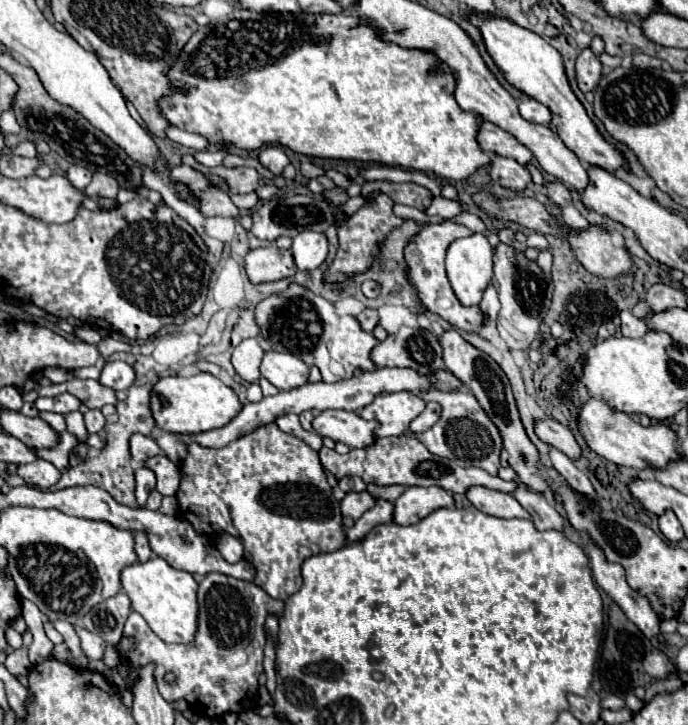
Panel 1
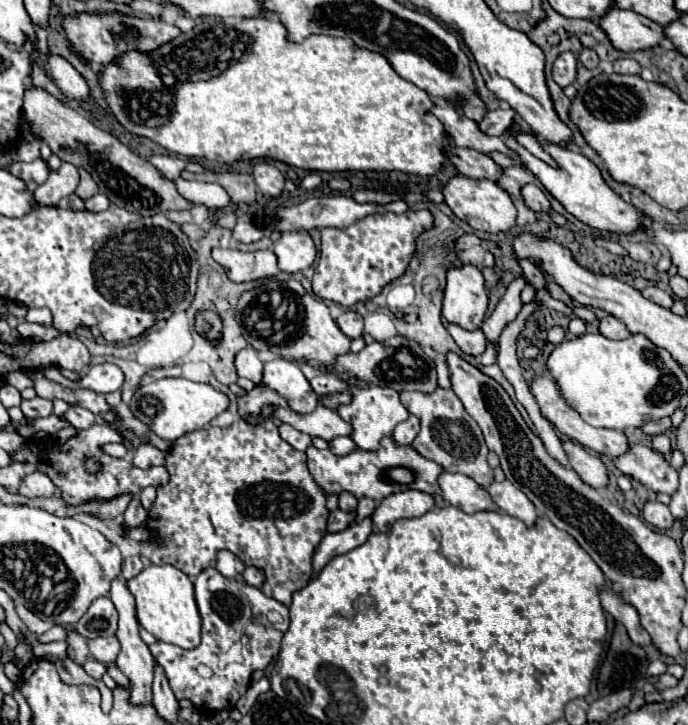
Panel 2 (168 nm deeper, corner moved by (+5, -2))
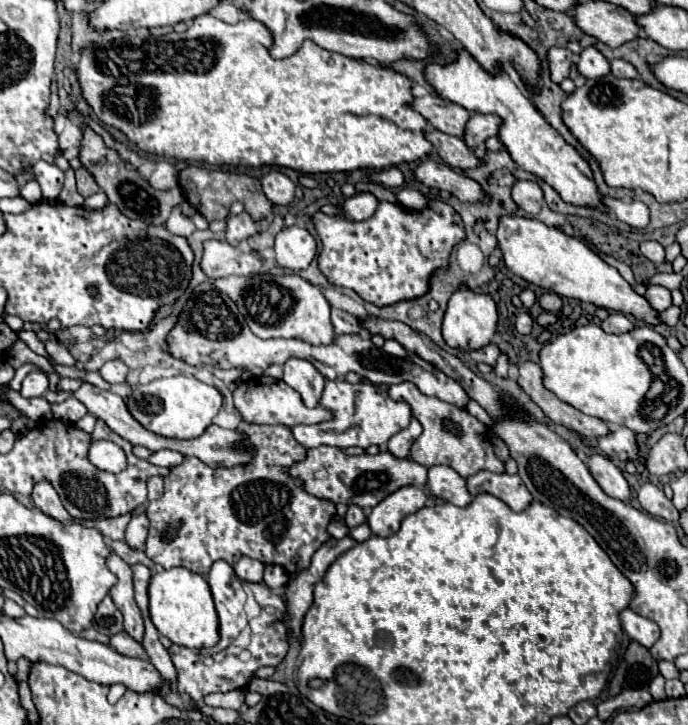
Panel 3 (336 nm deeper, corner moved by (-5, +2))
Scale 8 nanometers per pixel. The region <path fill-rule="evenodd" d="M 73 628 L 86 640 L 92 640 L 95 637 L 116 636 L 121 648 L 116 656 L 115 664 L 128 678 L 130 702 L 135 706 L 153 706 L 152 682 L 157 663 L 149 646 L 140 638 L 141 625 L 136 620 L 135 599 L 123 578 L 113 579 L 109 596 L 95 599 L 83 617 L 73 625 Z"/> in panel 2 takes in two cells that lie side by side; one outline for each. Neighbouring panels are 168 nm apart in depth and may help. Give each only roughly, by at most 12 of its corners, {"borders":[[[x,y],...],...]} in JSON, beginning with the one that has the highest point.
{"borders":[[[123,578],[109,590],[119,620],[116,666],[130,702],[153,706],[156,660],[140,638],[135,599]],[[99,597],[73,625],[86,640],[115,636],[110,597]]]}

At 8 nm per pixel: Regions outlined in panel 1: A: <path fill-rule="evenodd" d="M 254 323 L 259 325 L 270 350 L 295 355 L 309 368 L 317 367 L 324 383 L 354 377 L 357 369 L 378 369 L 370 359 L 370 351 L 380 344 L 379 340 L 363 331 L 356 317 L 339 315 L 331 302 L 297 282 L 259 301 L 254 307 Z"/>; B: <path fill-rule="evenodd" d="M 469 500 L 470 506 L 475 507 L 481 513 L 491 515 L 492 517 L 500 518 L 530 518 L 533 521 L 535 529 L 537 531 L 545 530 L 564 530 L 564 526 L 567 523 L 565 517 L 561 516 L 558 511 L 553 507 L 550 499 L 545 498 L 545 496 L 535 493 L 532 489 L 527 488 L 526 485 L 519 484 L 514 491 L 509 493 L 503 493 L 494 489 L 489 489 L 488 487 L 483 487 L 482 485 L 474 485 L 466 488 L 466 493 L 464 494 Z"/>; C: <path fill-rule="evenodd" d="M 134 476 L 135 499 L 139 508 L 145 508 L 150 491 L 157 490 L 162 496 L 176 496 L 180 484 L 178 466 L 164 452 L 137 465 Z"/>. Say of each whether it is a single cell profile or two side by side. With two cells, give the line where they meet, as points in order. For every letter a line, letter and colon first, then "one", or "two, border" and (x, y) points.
A: one
B: two, border (509, 494), (519, 505), (530, 517)
C: two, border (141, 466), (148, 468), (152, 472), (156, 489)

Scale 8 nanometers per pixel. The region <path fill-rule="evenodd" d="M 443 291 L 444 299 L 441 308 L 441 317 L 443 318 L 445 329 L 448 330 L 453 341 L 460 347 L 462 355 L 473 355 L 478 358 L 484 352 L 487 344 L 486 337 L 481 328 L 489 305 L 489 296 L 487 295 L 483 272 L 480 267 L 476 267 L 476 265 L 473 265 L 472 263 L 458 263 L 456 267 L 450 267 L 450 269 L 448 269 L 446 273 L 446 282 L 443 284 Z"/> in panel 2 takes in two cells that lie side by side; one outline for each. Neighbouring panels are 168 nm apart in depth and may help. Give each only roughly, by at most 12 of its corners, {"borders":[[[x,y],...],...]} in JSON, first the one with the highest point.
{"borders":[[[450,267],[443,320],[481,328],[489,296],[480,267]],[[443,320],[462,355],[477,358],[487,340],[482,328],[467,330]]]}

